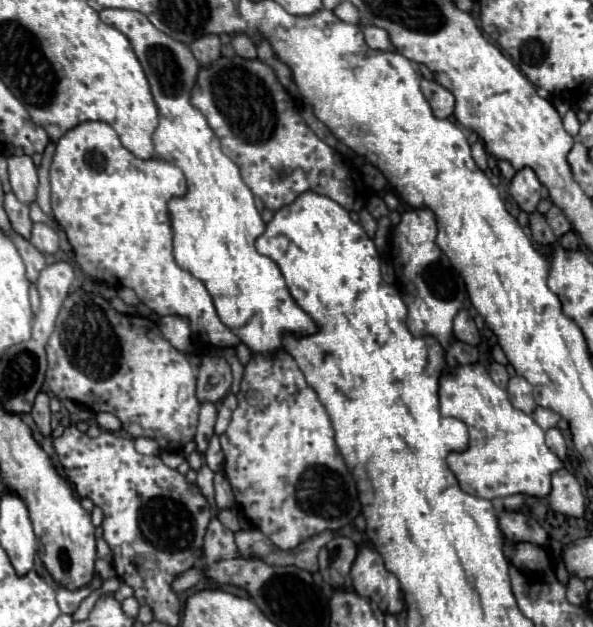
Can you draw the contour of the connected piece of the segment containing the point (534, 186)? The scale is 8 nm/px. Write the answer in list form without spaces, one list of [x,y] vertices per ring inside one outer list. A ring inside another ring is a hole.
[[[521,168],[513,176],[509,192],[511,192],[513,200],[521,206],[521,210],[533,212],[533,210],[537,210],[537,204],[541,200],[541,194],[539,194],[541,192],[541,182],[531,168]]]

